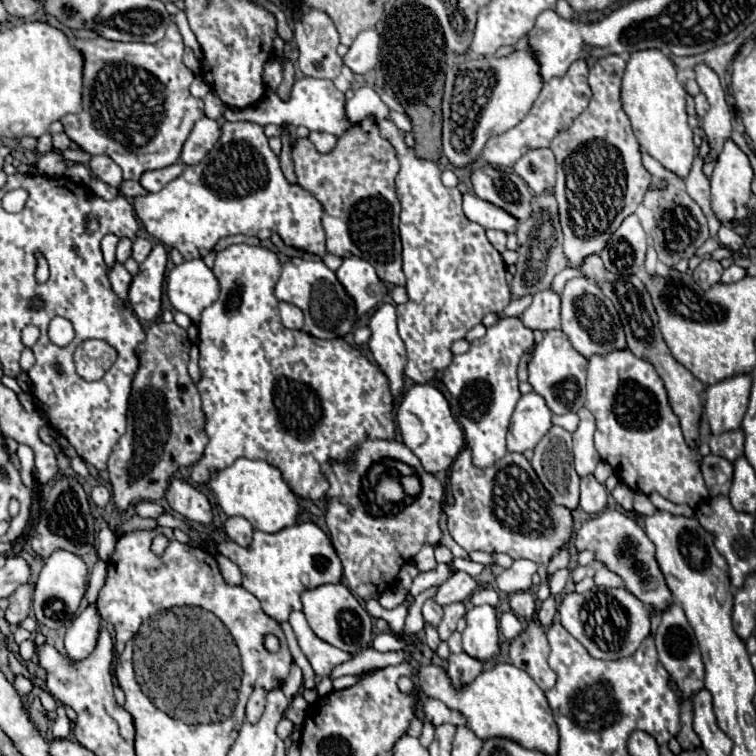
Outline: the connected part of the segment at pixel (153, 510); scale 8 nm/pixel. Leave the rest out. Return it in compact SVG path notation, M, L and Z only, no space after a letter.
M139 502L135 506L135 510L143 518L159 518L161 514L165 514L165 508L161 504L155 504L155 502Z

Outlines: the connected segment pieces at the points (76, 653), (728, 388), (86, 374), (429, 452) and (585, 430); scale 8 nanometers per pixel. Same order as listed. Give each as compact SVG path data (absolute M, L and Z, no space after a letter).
M95 604L87 606L71 622L71 626L67 628L67 634L65 634L65 650L73 662L81 662L93 652L93 648L97 644L99 626L101 626L101 616L97 614Z
M737 374L707 388L705 418L713 434L735 430L741 426L743 414L749 404L751 376Z
M85 340L75 350L75 368L83 380L101 380L115 360L117 350L105 340Z
M415 384L407 392L403 392L395 422L401 432L403 444L423 462L423 468L429 474L437 474L437 472L447 470L453 464L455 456L465 446L463 432L461 432L459 424L455 422L455 418L451 416L451 410L449 410L445 396L429 384Z
M581 408L577 412L579 416L579 428L573 432L573 458L575 458L575 470L579 476L587 476L595 470L599 462L599 454L593 444L595 434L595 418L589 414L589 410Z

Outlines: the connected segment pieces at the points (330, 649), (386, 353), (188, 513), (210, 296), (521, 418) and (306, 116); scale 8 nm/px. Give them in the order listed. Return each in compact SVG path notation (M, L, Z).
M291 612L289 624L293 626L297 642L299 642L301 650L303 650L303 654L307 656L307 660L311 662L317 676L329 676L329 670L333 670L335 666L339 666L343 662L353 660L353 654L343 652L343 650L339 650L335 646L329 646L327 642L321 642L313 634L313 630L309 628L303 612Z
M381 304L369 322L371 340L369 350L375 362L381 366L389 378L393 396L399 396L403 390L403 368L405 368L405 344L397 334L395 306Z
M175 478L169 484L165 498L167 498L169 506L175 512L179 512L183 518L187 518L189 522L209 524L213 520L213 512L211 512L211 504L209 504L207 496L187 482L181 482Z
M187 260L167 276L167 296L175 310L199 322L201 310L217 300L219 282L203 260Z
M537 392L521 396L511 416L507 432L507 450L525 452L529 448L535 448L535 444L549 432L551 416L553 412L545 404L543 396L539 396Z
M303 76L301 80L295 80L293 90L291 90L291 98L289 100L281 100L275 92L267 92L265 98L261 102L257 102L257 106L245 108L245 110L237 110L237 108L227 108L225 110L225 120L229 122L239 122L239 120L249 120L261 126L267 124L275 124L275 126L305 126L309 130L317 130L317 132L331 132L335 136L341 136L351 122L347 122L343 118L345 110L345 98L343 92L339 92L335 88L335 84L331 80L323 80L323 78L309 78Z

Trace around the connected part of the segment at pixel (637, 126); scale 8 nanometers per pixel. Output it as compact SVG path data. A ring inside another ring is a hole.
M657 48L631 54L621 80L621 106L631 120L635 138L641 148L679 178L687 176L695 158L693 132L687 124L685 96L687 92L677 80L677 68L669 56Z

